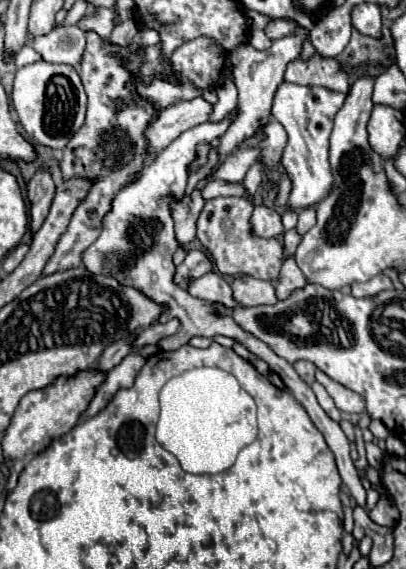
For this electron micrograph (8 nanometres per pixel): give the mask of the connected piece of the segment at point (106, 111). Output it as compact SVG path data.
M85 31L85 35L87 47L77 71L87 91L87 117L63 149L61 171L63 179L83 177L91 179L95 187L91 187L87 199L79 203L67 231L59 237L55 253L45 265L45 275L81 265L81 253L99 237L99 231L103 229L103 215L111 209L115 191L119 191L119 187L127 187L127 183L143 171L147 163L147 159L143 159L143 151L147 151L143 131L147 131L147 123L151 123L151 119L155 119L161 111L153 103L147 103L147 99L139 99L139 95L135 95L131 83L133 75L127 71L131 49L113 45L101 39L95 31Z

